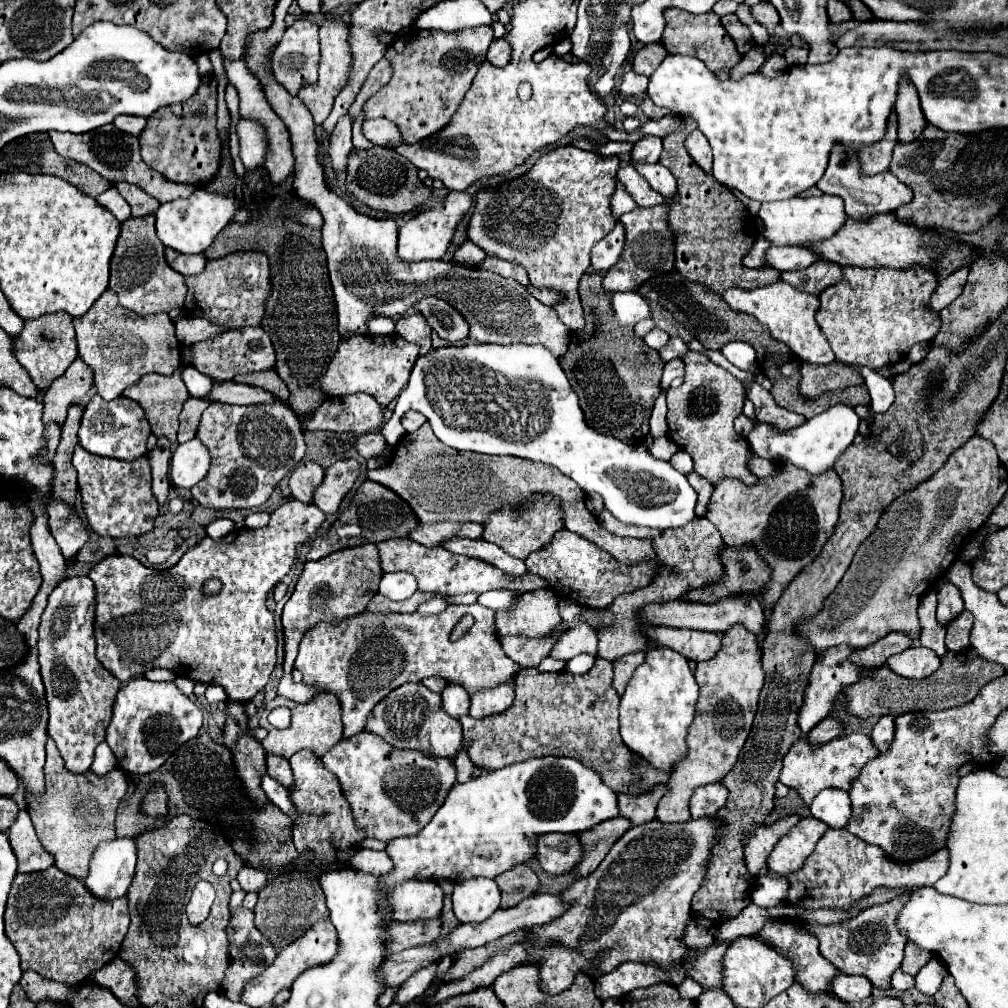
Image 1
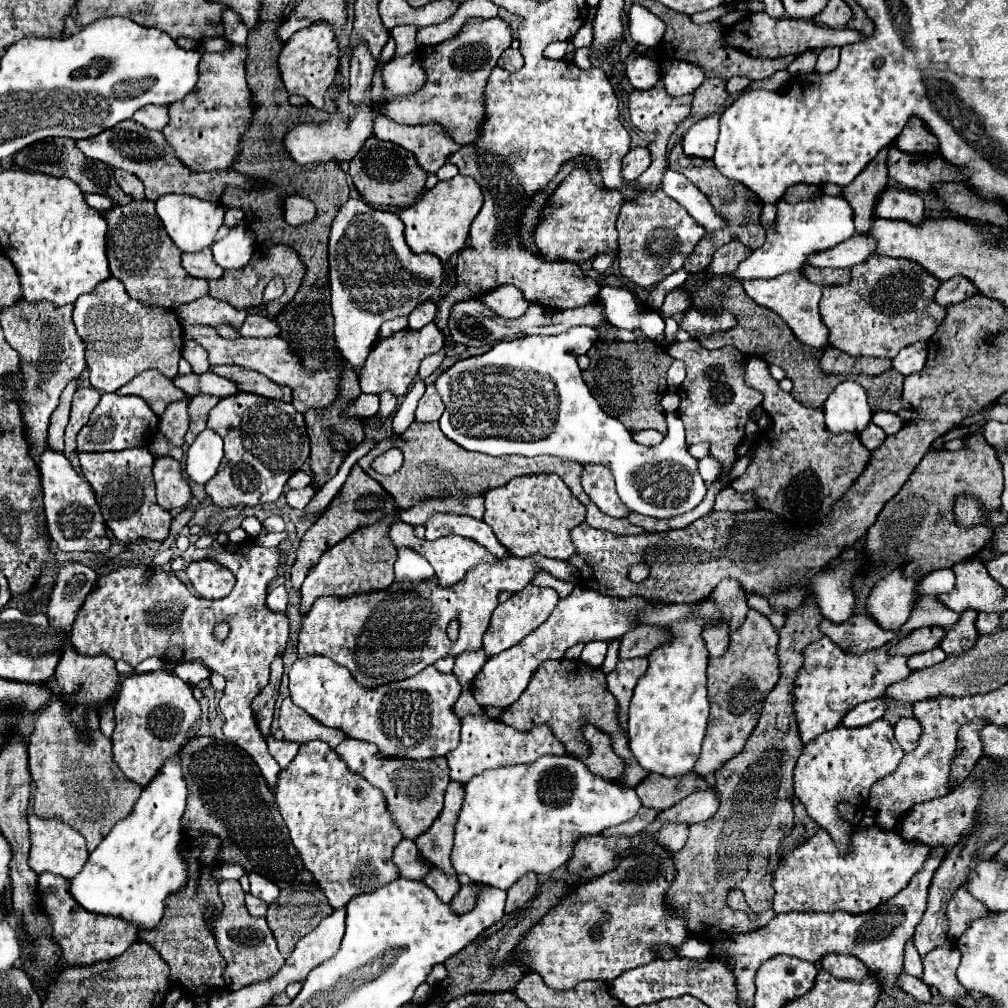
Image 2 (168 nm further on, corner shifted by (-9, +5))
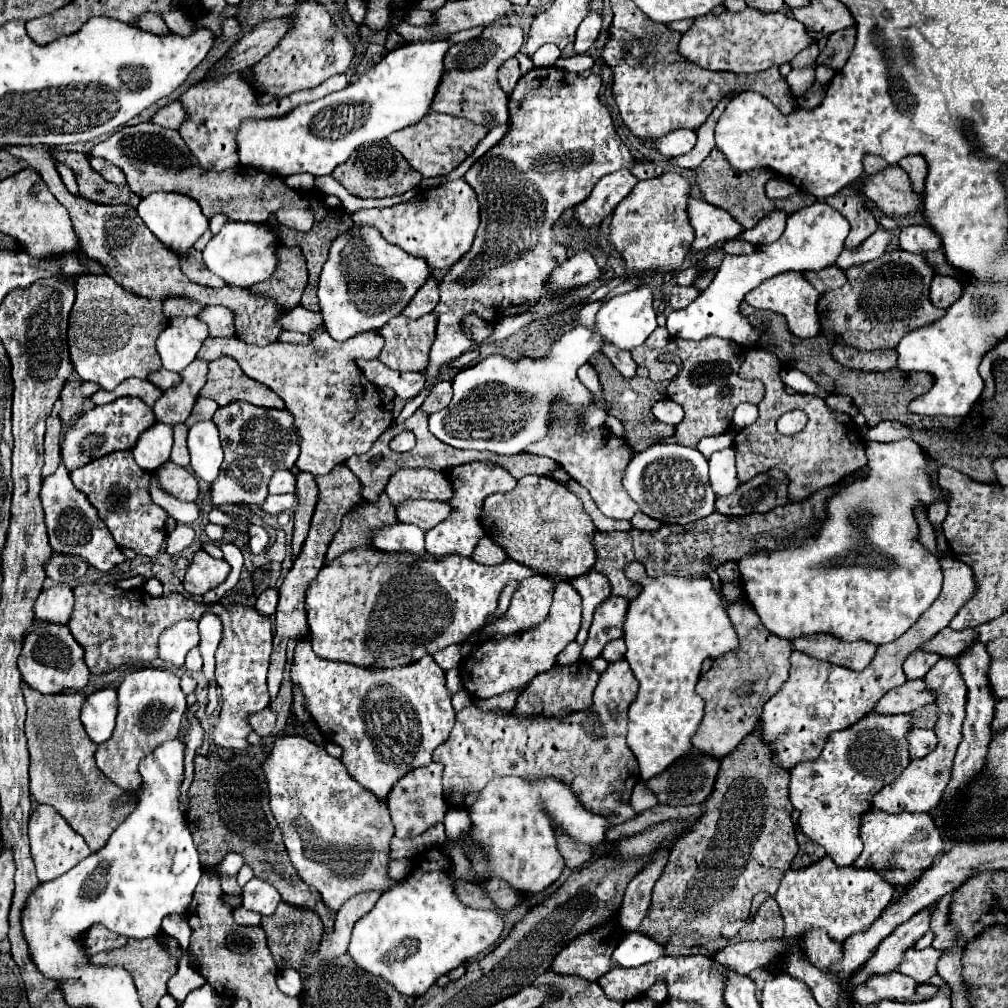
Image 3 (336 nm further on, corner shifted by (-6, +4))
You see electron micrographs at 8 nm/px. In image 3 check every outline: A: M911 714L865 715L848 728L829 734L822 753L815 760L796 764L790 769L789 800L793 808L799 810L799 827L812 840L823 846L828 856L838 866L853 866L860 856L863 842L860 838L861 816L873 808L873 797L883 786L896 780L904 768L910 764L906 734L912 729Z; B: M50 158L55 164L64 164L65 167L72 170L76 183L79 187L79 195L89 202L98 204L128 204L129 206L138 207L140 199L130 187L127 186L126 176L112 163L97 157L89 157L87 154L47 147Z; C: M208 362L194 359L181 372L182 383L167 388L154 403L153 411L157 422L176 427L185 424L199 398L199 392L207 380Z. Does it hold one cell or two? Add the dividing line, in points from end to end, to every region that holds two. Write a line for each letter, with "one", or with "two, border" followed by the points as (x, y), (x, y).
A: one
B: two, border (89, 157), (90, 165), (108, 181), (117, 186), (126, 185)
C: one

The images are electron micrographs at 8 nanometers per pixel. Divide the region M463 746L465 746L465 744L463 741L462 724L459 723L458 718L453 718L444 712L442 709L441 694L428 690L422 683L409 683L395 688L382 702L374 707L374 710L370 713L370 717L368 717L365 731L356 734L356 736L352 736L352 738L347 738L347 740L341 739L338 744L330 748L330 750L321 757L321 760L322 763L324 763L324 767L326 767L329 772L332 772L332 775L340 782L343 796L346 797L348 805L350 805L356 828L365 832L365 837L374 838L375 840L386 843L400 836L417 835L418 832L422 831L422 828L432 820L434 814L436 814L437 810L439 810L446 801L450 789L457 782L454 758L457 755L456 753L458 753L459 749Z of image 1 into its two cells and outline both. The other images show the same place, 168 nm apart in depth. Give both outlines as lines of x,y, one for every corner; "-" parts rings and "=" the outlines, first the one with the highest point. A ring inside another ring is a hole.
422,683
403,684
399,688
395,688
393,692
390,692
370,713
365,731
380,736
391,747
403,751
412,749
423,752
423,754
427,754
428,756
454,759
459,749
465,746
462,724
459,723
459,719
447,715
442,709
441,694
428,690
=
367,731
341,739
321,760
340,782
356,828
365,832
365,837
383,843
422,831
457,782
454,759
428,756
412,749
399,750

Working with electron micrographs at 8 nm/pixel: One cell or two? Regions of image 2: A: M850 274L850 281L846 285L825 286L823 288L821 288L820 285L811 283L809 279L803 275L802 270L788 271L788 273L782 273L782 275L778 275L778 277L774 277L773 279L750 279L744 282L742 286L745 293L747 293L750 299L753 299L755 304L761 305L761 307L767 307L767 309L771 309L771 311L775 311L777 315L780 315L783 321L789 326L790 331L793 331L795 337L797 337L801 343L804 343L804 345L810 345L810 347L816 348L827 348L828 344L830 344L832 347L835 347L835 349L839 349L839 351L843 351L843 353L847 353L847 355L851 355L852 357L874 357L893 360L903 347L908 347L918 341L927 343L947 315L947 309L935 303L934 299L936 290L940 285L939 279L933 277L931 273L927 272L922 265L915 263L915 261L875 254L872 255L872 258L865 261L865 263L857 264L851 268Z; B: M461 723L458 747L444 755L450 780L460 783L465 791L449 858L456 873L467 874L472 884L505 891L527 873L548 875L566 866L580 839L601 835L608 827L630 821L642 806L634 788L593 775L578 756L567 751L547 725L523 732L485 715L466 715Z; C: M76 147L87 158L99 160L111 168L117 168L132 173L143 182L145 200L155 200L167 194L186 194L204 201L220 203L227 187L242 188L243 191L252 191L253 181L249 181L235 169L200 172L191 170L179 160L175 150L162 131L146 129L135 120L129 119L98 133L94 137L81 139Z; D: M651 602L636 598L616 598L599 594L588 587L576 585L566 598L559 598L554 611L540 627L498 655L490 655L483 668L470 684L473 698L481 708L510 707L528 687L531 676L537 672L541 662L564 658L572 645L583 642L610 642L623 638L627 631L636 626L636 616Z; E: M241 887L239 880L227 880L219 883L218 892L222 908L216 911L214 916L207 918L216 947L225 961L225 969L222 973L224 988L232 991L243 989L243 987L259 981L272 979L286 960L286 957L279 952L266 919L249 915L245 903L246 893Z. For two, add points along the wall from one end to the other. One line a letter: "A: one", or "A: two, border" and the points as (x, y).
A: two, border (822, 288), (819, 313), (820, 319), (828, 332), (828, 343)
B: two, border (570, 754), (547, 754), (539, 756), (529, 763), (488, 768), (475, 774), (463, 785)
C: one
D: one
E: one

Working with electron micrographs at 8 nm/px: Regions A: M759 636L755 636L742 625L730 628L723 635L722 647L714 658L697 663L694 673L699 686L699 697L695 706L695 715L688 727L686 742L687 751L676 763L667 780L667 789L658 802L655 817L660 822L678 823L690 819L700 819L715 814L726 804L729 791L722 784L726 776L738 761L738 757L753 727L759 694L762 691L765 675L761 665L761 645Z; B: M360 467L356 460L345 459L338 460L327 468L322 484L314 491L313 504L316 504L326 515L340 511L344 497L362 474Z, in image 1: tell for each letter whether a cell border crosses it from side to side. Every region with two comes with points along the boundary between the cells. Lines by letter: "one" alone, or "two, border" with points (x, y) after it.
A: two, border (721, 781), (700, 785), (693, 792), (688, 802), (691, 818)
B: one

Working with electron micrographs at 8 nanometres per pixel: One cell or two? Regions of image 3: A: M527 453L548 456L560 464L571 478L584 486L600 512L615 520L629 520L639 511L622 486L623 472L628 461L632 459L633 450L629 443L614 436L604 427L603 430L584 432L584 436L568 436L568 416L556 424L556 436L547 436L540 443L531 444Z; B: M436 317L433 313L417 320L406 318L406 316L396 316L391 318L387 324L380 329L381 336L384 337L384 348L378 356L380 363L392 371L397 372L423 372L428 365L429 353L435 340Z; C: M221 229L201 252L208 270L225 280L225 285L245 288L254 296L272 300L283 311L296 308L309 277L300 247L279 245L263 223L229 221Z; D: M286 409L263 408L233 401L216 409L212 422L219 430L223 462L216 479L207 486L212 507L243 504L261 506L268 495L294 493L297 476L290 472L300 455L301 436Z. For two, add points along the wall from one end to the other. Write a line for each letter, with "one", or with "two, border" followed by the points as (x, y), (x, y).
A: one
B: one
C: two, border (279, 245), (275, 251), (276, 263), (273, 272), (266, 279), (253, 283), (247, 289)
D: two, border (289, 470), (278, 470), (271, 477), (268, 485), (269, 494)

